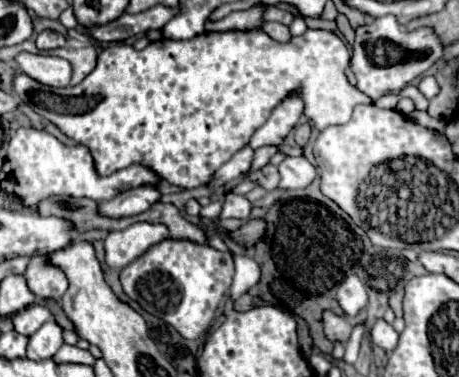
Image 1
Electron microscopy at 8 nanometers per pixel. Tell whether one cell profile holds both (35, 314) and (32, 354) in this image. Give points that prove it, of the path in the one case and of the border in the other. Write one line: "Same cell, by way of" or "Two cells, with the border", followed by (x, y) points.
Two cells, with the border (29, 337), (31, 337), (35, 332), (37, 332), (37, 330), (39, 330), (39, 328), (41, 328), (43, 324), (46, 324), (50, 321), (54, 321)

